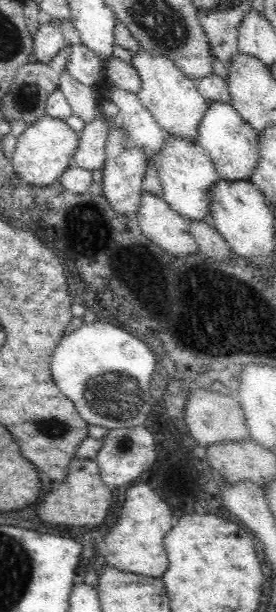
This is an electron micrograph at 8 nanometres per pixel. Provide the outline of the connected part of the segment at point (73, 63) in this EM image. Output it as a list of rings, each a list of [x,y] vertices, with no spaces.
[[[83,43],[70,47],[70,57],[65,65],[67,74],[84,87],[99,89],[105,78],[104,64],[101,59]]]

